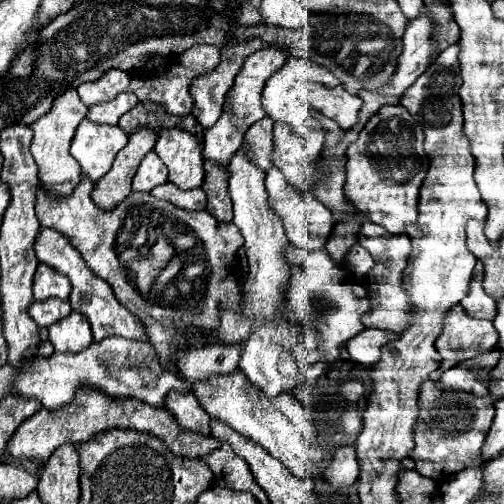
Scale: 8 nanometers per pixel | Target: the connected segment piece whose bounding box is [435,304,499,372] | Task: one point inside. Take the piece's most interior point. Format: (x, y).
(462, 337)

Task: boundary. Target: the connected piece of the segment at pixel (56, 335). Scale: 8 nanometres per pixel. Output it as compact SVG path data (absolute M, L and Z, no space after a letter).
M73 310L67 318L49 326L49 340L55 352L79 352L93 342L93 334L87 318Z

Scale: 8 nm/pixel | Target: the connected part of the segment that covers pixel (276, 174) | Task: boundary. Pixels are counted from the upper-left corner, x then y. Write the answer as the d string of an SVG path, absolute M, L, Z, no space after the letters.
M271 168L271 170L267 172L265 184L267 184L267 194L269 194L269 206L271 206L273 214L279 216L283 228L287 230L289 242L291 242L295 248L303 250L303 252L313 252L313 250L325 248L325 242L327 242L327 238L331 236L331 230L333 230L331 212L329 212L311 192L301 194L301 192L297 192L295 188L291 188L291 186L285 182L283 174L281 174L277 168Z

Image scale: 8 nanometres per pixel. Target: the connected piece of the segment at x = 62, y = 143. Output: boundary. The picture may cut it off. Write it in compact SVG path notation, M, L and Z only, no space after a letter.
M67 90L55 98L55 104L51 106L51 110L43 118L39 118L39 122L31 124L31 130L33 130L31 154L39 166L39 182L41 182L43 190L55 198L71 194L81 180L79 178L81 166L69 154L69 146L71 146L71 140L73 140L73 134L75 134L79 122L85 118L87 110L89 108L81 102L77 90Z

